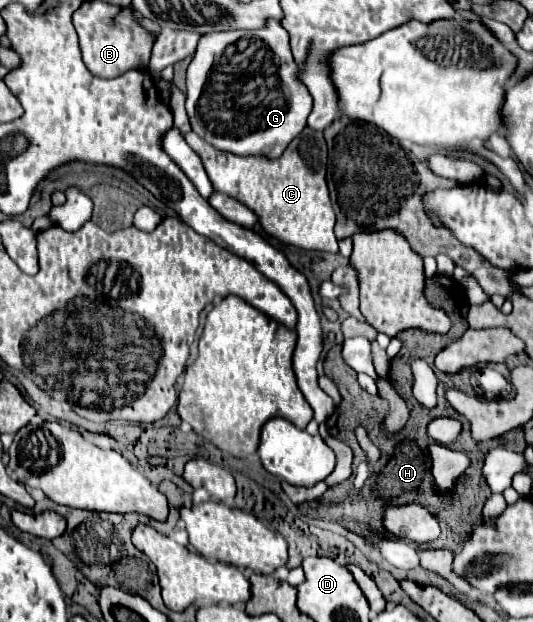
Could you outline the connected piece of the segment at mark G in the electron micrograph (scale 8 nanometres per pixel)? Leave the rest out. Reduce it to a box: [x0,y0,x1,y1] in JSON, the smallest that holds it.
[186,20,312,158]

